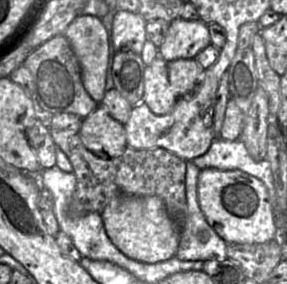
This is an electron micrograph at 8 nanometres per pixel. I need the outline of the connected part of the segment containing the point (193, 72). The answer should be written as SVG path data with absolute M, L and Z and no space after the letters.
M158 56L145 66L143 101L154 114L168 114L180 98L196 88L203 73L195 58L168 61Z

